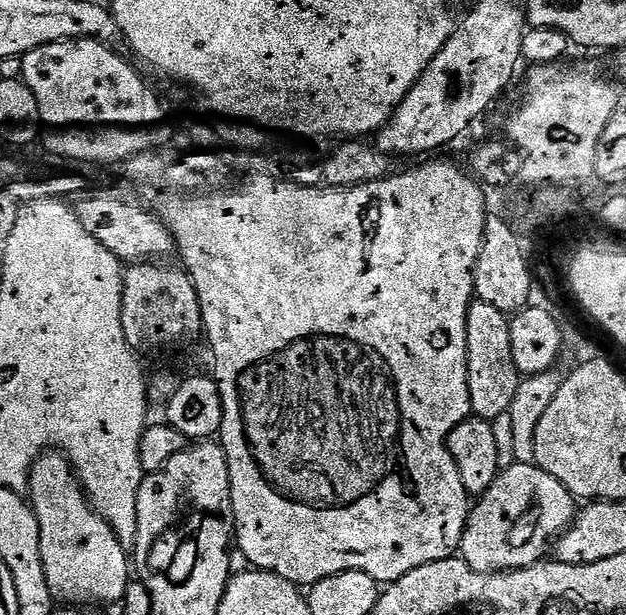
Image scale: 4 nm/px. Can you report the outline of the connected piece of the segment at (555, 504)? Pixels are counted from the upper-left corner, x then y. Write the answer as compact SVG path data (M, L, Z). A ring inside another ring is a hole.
M509 463L498 473L495 483L487 492L476 498L475 504L470 508L467 527L463 531L463 539L459 556L470 567L480 573L503 573L510 569L526 569L542 560L545 553L550 552L551 546L557 538L562 537L573 525L579 512L578 498L574 497L555 475L547 475L536 465L518 465Z

